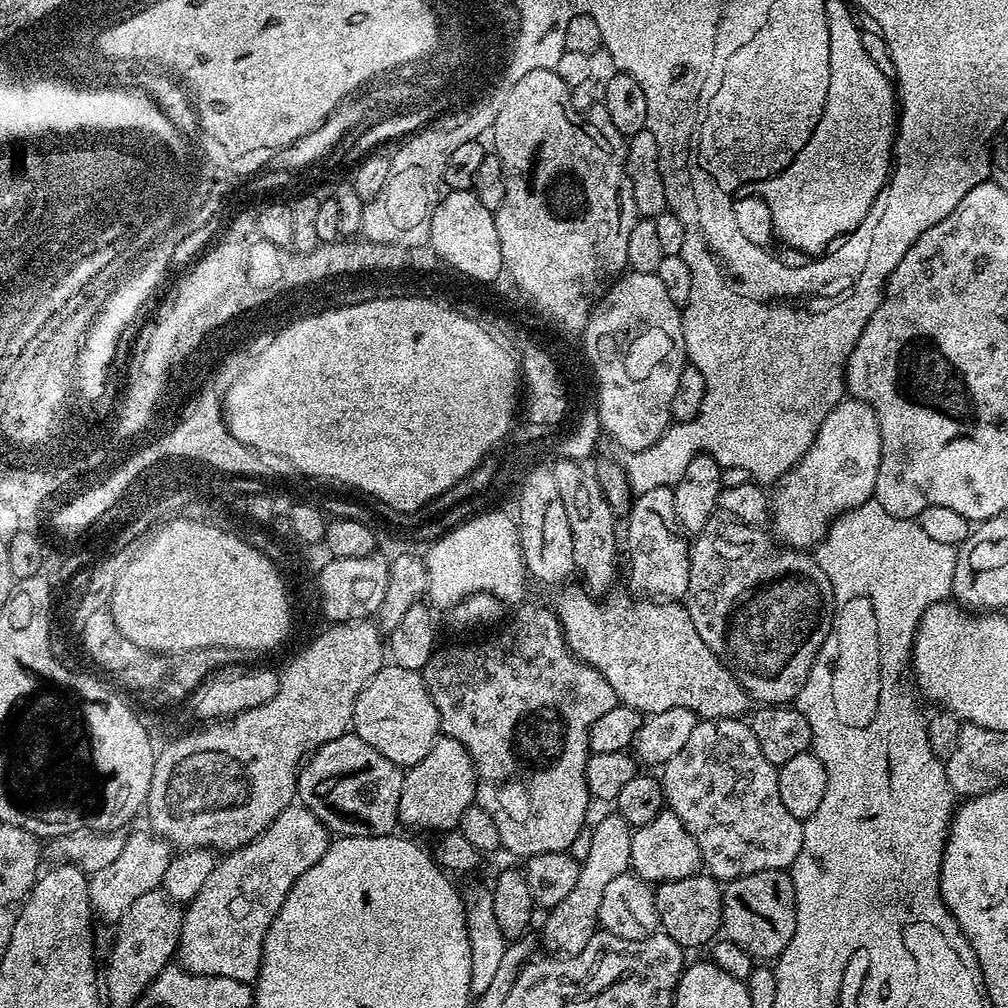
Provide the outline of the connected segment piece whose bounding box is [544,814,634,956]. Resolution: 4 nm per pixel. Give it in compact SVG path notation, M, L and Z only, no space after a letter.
M619 814L611 815L598 821L596 828L591 829L590 854L586 854L581 863L574 890L570 890L570 894L562 898L558 906L551 908L545 915L548 917L544 920L544 940L548 943L549 953L574 956L582 951L600 928L600 907L606 886L610 886L614 878L625 875L632 867L630 842L634 829Z

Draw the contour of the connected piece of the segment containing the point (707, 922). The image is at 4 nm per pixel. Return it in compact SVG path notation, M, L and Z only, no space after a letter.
M707 874L667 880L655 889L660 928L685 950L711 945L724 923L724 894L721 881Z

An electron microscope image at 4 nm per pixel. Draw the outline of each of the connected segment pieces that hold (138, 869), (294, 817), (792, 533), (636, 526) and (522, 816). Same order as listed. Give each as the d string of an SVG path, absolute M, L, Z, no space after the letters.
M148 830L132 833L129 831L118 858L114 858L110 866L91 873L88 900L92 903L95 915L105 916L109 922L115 922L126 910L126 906L131 906L138 898L142 898L142 894L157 891L163 885L166 866L172 861L173 855L173 849L162 837Z
M293 806L287 808L256 840L246 846L227 853L217 863L214 874L206 878L202 890L183 909L184 921L180 931L180 947L178 949L179 967L194 973L196 976L221 976L245 982L255 981L260 973L260 960L264 949L264 934L270 922L274 920L286 894L298 882L298 878L306 872L322 854L326 854L330 843L330 833L309 808Z
M846 398L826 414L804 457L775 481L776 496L774 492L770 500L770 524L772 520L775 539L797 550L815 549L836 517L861 508L875 497L879 469L878 418L869 404Z
M671 487L655 488L643 493L635 501L636 516L628 520L628 558L632 567L632 584L640 592L650 592L656 598L684 598L688 595L688 583L690 582L690 564L692 553L690 540L676 513L676 494Z
M521 603L513 611L517 612L512 617L509 615L495 629L497 632L493 636L488 636L485 640L478 641L477 644L452 644L449 648L437 647L436 651L432 653L430 662L426 662L426 666L422 669L424 685L438 710L441 733L452 736L458 742L462 742L462 746L466 746L470 758L476 763L476 779L480 783L478 788L479 803L491 810L494 822L498 822L498 838L501 849L505 853L513 852L514 855L520 856L519 858L537 856L547 852L569 851L574 838L578 838L578 834L585 831L584 819L588 816L588 800L590 801L588 790L590 733L594 722L598 722L598 718L602 718L602 714L606 714L618 704L614 690L608 685L604 675L568 651L568 641L564 639L564 628L555 611L551 607L539 608L536 604L528 603Z

